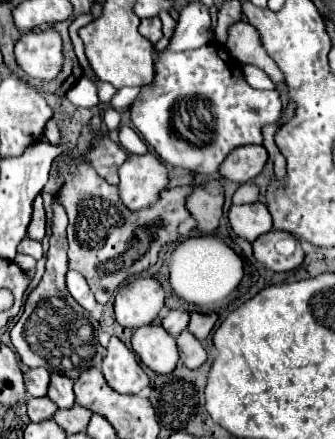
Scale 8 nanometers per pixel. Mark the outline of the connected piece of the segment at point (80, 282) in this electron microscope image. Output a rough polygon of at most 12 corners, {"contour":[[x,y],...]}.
{"contour":[[70,270],[66,284],[82,308],[96,320],[102,306],[94,300],[86,278]]}

